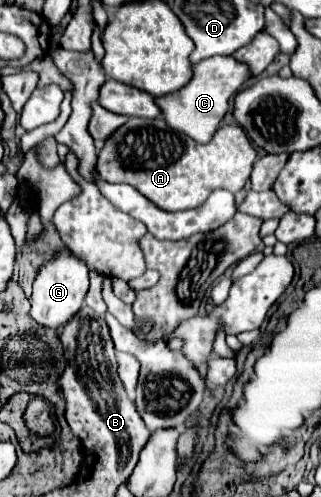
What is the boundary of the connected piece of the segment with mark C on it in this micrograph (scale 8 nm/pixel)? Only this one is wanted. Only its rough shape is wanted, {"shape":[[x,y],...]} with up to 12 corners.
{"shape":[[234,56],[194,64],[182,90],[156,98],[164,120],[210,142],[250,68]]}

